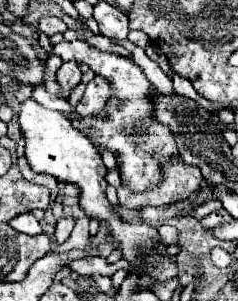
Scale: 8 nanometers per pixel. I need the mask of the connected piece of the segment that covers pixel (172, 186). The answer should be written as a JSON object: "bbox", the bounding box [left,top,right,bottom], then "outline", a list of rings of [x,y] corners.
{"bbox":[118,159,204,209],"outline":[[[174,159],[164,165],[164,181],[146,193],[130,193],[124,185],[120,185],[118,187],[120,207],[140,209],[140,207],[148,207],[148,205],[152,205],[152,207],[168,205],[174,199],[190,197],[190,193],[194,193],[198,189],[202,179],[204,177],[198,167],[190,167],[190,165],[184,165],[178,159]]]}

